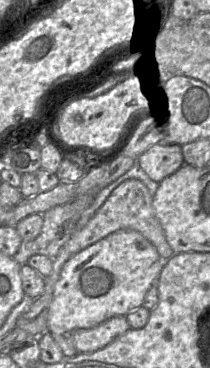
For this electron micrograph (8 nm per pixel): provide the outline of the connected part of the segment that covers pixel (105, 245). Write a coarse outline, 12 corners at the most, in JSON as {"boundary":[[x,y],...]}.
{"boundary":[[118,230],[62,267],[46,332],[142,306],[164,262]]}

